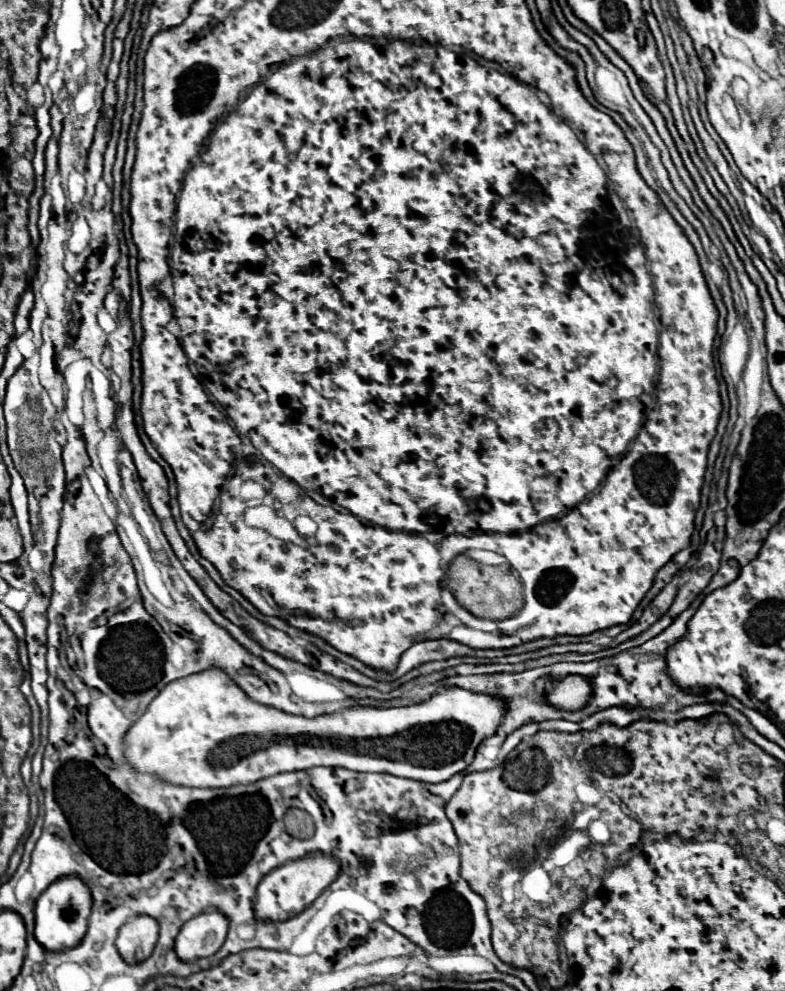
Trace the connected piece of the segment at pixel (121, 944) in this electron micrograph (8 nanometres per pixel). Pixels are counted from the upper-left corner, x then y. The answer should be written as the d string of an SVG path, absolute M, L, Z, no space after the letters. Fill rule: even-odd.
M141 915L119 929L115 947L121 955L121 959L125 963L133 965L133 963L145 961L153 953L157 937L159 937L157 921L147 915Z

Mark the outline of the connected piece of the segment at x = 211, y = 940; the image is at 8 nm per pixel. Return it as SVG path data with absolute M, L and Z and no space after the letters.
M201 913L187 921L177 939L175 939L175 955L183 963L193 963L197 959L209 957L219 951L227 937L227 921L221 913Z

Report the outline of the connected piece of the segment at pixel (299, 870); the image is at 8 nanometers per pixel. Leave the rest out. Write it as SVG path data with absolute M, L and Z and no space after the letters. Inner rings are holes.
M321 853L307 855L305 859L289 861L277 869L273 869L269 875L263 877L263 881L257 885L257 893L253 899L253 913L259 921L287 921L301 913L305 907L309 907L335 879L339 873L337 861L333 857L325 857Z

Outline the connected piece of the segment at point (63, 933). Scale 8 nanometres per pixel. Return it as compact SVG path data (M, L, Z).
M79 877L57 879L51 887L47 887L41 893L41 897L35 903L35 939L37 939L37 943L51 953L63 953L67 949L77 947L85 935L89 913L91 913L91 897L89 897L87 885Z

